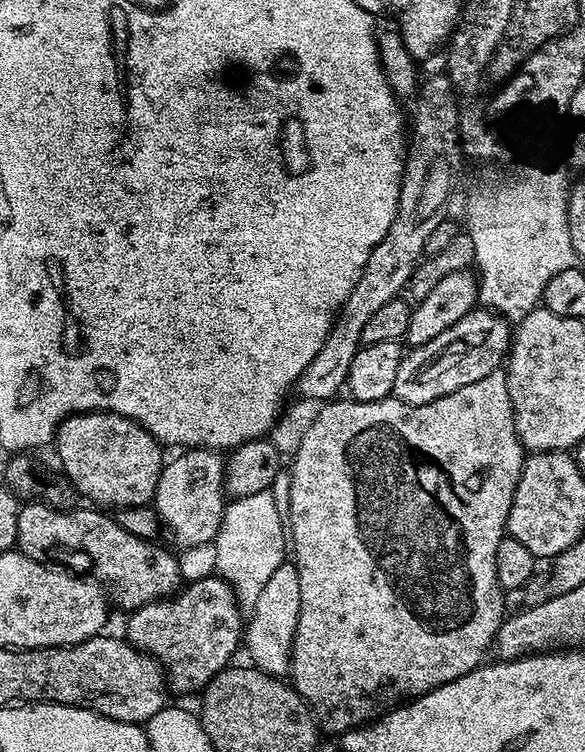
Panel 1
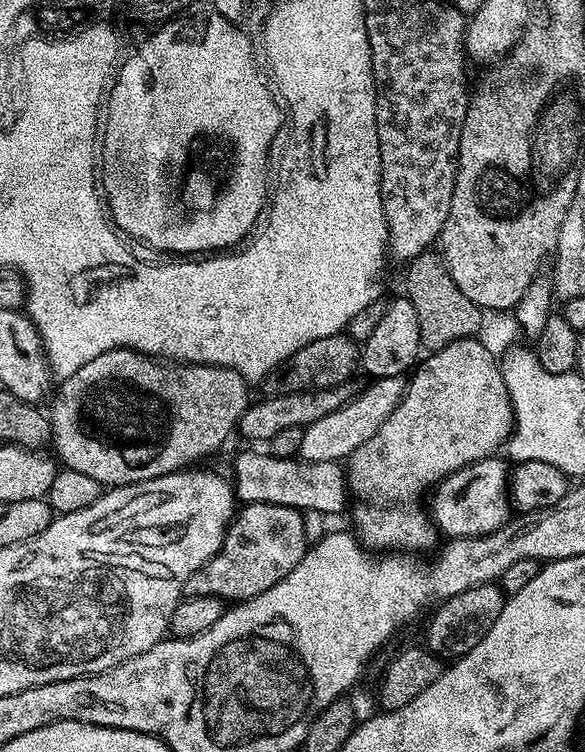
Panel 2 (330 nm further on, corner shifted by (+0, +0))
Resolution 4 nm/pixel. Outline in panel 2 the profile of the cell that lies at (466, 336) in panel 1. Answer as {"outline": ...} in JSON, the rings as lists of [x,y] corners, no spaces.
{"outline":[[[382,376],[371,381],[368,389],[353,396],[349,404],[344,404],[334,414],[326,414],[326,418],[318,418],[318,422],[304,428],[304,437],[299,455],[307,462],[340,462],[352,455],[358,446],[370,442],[374,434],[378,434],[378,426],[394,414],[404,396],[406,380],[404,376]]]}

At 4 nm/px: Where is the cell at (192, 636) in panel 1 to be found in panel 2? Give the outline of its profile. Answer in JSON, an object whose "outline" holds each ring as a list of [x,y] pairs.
{"outline":[[[244,504],[227,525],[224,547],[210,557],[197,572],[190,574],[184,584],[183,595],[217,596],[225,602],[239,602],[262,594],[262,590],[270,590],[270,586],[282,582],[282,578],[286,578],[286,574],[290,574],[290,570],[294,570],[298,562],[302,562],[310,547],[310,539],[304,533],[304,519],[305,513],[298,508],[277,504]]]}

